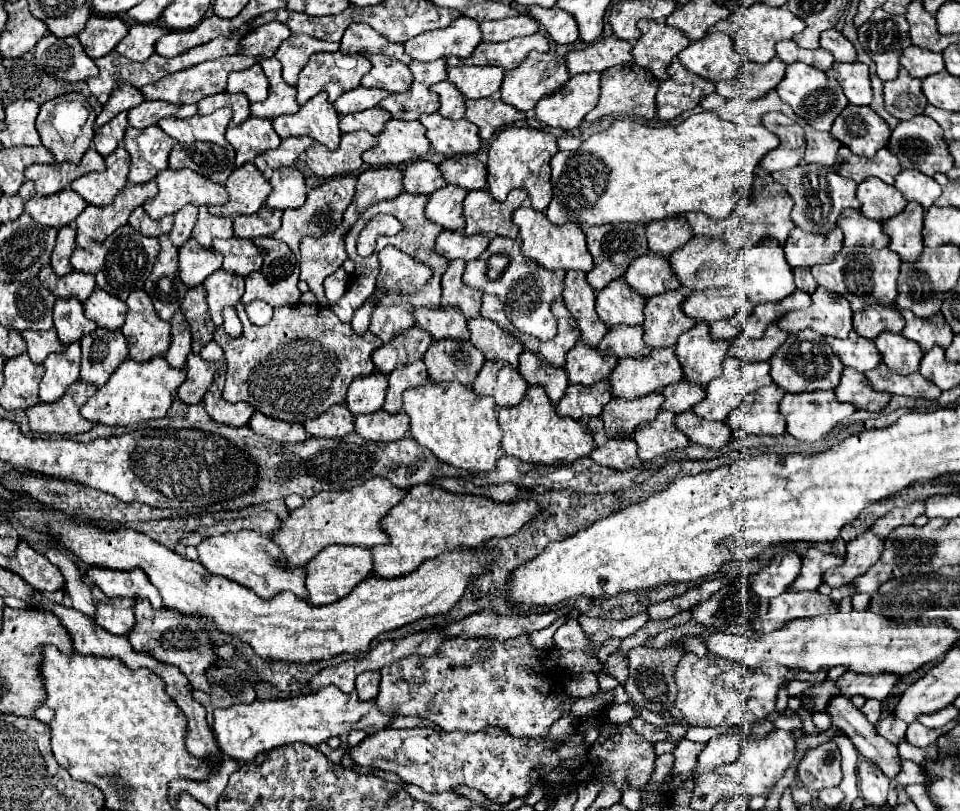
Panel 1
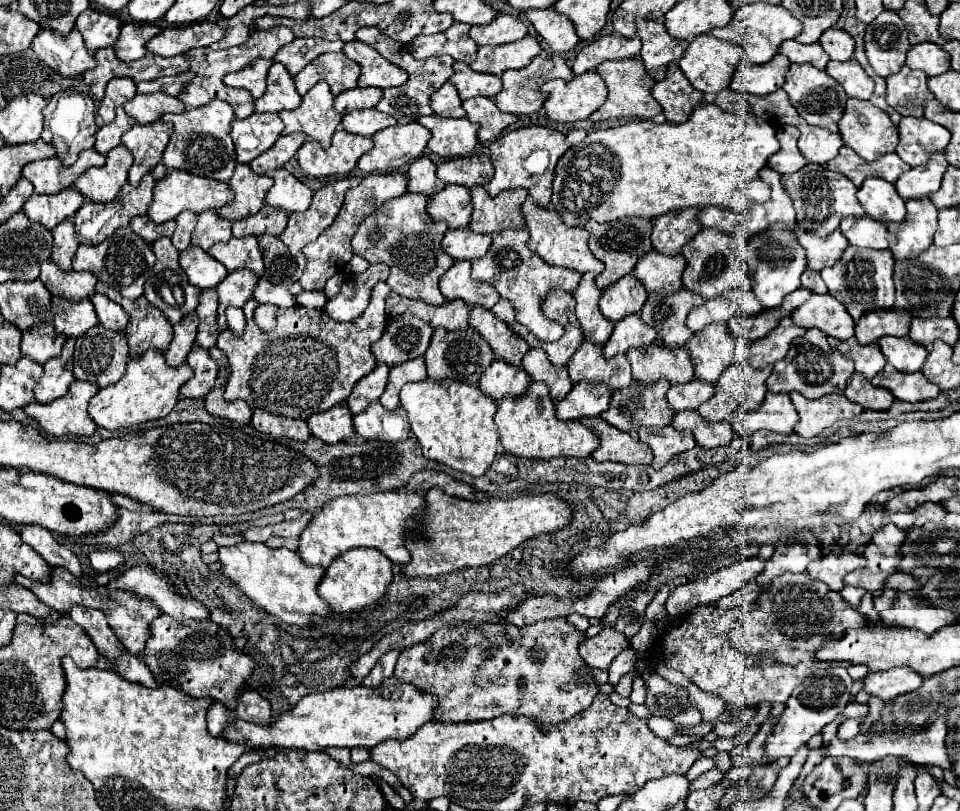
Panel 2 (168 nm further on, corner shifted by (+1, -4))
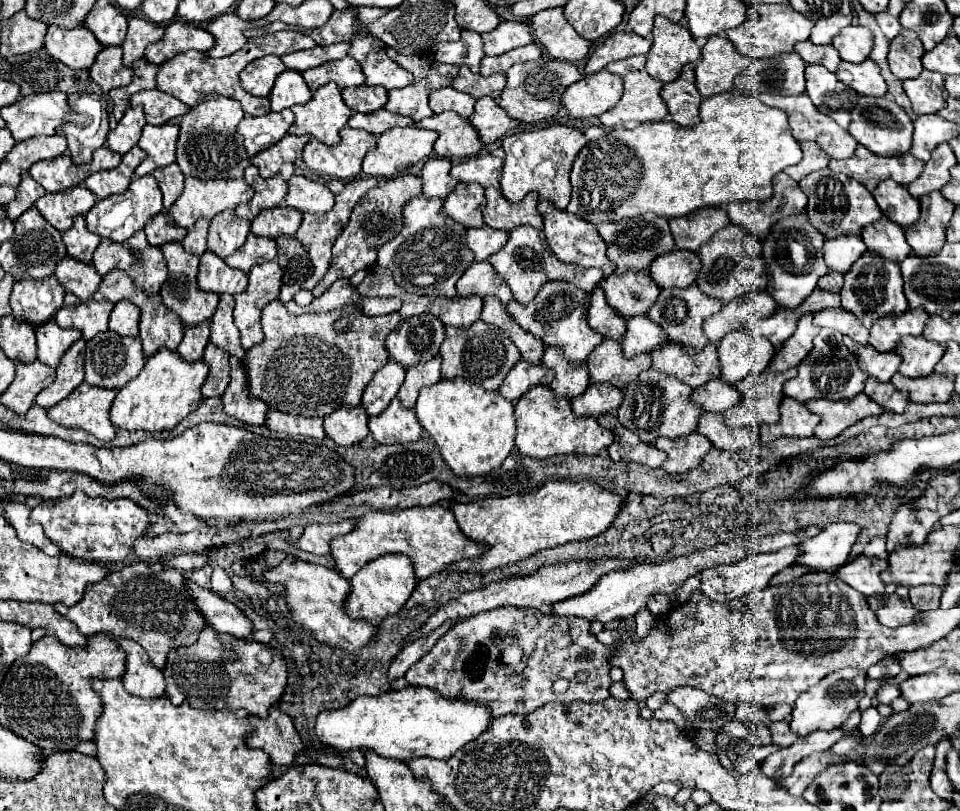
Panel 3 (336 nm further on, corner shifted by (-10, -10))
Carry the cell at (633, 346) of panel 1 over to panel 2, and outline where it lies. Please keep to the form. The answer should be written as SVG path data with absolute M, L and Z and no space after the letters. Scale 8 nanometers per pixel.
M628 315L616 323L614 333L610 335L604 351L604 357L614 357L618 353L626 353L632 347L646 349L656 341L656 331L640 319L640 315Z

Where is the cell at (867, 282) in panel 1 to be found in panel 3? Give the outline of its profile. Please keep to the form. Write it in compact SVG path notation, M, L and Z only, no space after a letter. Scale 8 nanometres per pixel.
M867 251L857 259L857 263L847 271L845 285L841 289L841 301L843 309L851 311L855 317L861 319L861 323L869 329L875 319L887 317L887 315L903 315L907 311L907 299L903 293L903 277L899 271L899 263L887 261L873 251Z

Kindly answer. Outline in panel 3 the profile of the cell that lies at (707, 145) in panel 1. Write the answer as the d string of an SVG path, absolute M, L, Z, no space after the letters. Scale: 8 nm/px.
M733 91L707 97L699 107L699 117L701 117L701 123L693 125L693 127L681 127L675 121L647 121L647 123L637 123L635 127L615 127L615 129L609 129L603 137L587 143L583 147L583 151L577 155L573 169L571 169L573 191L571 191L571 203L567 205L567 211L579 215L581 219L585 219L593 225L599 225L603 221L619 221L623 217L635 217L635 215L641 215L647 211L653 211L655 215L661 215L661 217L683 217L691 211L697 211L703 207L723 207L731 201L767 201L773 195L773 177L779 171L783 171L785 167L797 165L803 157L799 143L793 139L793 135L789 131L787 115L781 109L763 105L757 97L737 95Z

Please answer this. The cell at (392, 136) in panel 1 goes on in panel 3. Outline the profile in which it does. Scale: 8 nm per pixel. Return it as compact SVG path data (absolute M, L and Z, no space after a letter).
M393 127L379 135L375 149L363 159L363 173L373 177L393 177L401 169L429 157L437 135L417 127Z

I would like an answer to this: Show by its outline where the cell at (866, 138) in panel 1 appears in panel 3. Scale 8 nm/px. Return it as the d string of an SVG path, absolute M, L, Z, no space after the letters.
M883 97L859 99L859 103L851 111L851 125L847 131L857 139L857 143L865 145L875 155L893 157L893 155L903 155L911 149L913 123L911 123L909 115L903 111L903 107L899 107L897 103L891 103Z

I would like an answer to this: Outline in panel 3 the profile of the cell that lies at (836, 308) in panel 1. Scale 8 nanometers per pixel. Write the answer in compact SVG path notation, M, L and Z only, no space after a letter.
M830 308L815 313L815 325L820 328L833 328L841 332L843 335L849 335L855 343L867 345L869 339L869 329L863 327L863 323L859 319L855 319L855 315L842 311L840 308Z

